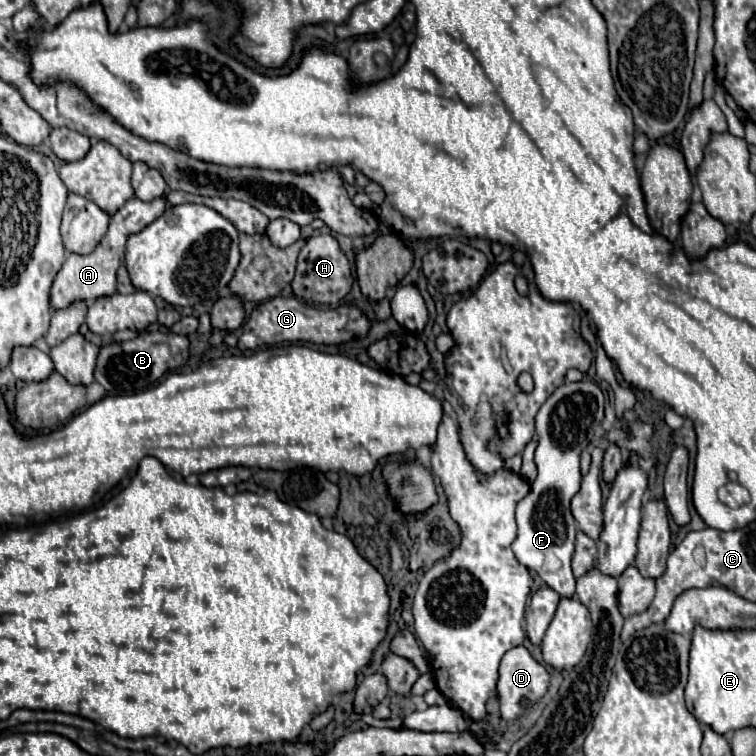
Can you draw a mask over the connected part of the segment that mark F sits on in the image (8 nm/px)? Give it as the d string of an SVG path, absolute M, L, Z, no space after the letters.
M594 381L560 385L536 415L540 441L534 461L538 465L538 477L530 485L530 493L516 507L518 537L512 543L512 551L522 565L536 571L560 597L576 597L576 579L570 569L576 521L570 513L570 499L580 489L580 453L592 441L602 419L604 393Z

